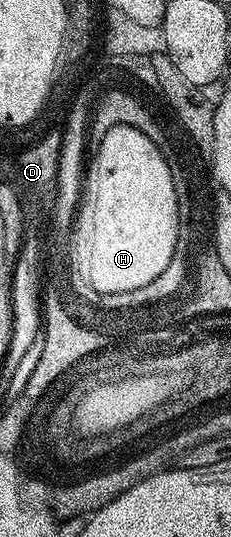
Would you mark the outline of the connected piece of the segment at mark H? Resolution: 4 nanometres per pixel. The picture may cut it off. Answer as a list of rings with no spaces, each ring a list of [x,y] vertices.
[[[128,125],[108,129],[104,141],[100,141],[100,149],[93,152],[92,158],[94,168],[91,166],[88,171],[89,182],[94,182],[94,204],[90,207],[90,251],[88,247],[91,287],[102,296],[140,289],[140,285],[156,281],[175,255],[178,215],[172,173],[160,149],[140,133],[140,129]]]

